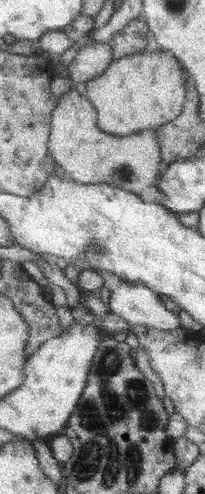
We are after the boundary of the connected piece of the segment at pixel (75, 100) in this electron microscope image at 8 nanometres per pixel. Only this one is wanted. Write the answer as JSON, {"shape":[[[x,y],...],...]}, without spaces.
{"shape":[[[71,88],[67,94],[60,95],[58,106],[55,107],[52,117],[52,131],[50,134],[50,153],[55,162],[70,174],[70,178],[85,184],[110,184],[119,188],[135,192],[144,201],[157,203],[163,198],[159,191],[157,180],[159,176],[159,164],[162,162],[161,146],[158,144],[154,130],[137,131],[129,136],[115,136],[103,131],[98,126],[98,110],[86,97]]]}

